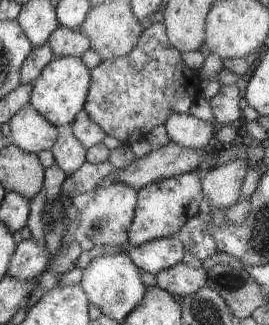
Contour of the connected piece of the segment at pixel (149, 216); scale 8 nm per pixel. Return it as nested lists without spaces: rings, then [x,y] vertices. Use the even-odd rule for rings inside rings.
[[[195,171],[158,180],[148,184],[146,188],[140,188],[137,191],[135,216],[128,228],[128,242],[134,246],[142,246],[152,240],[177,236],[188,218],[199,215],[205,201],[200,178]]]

